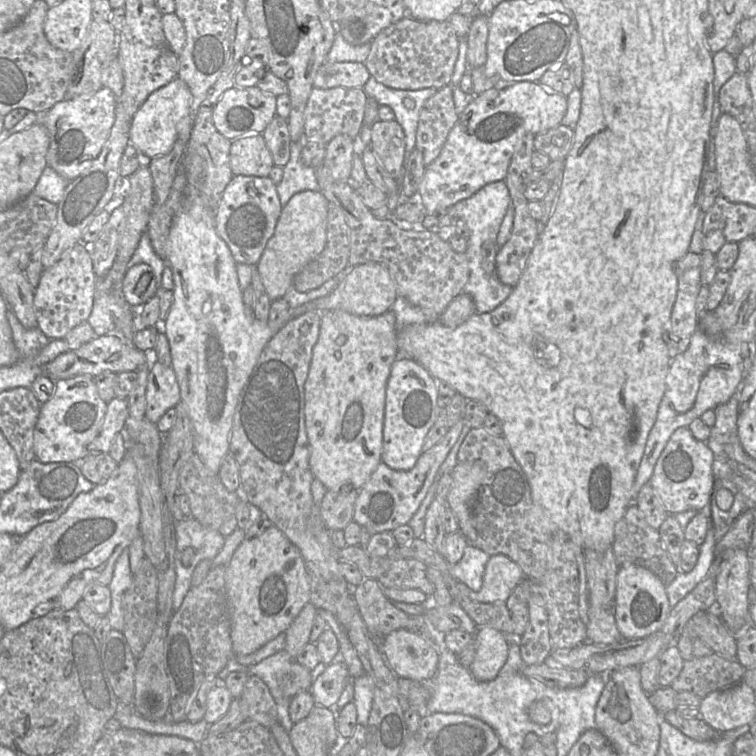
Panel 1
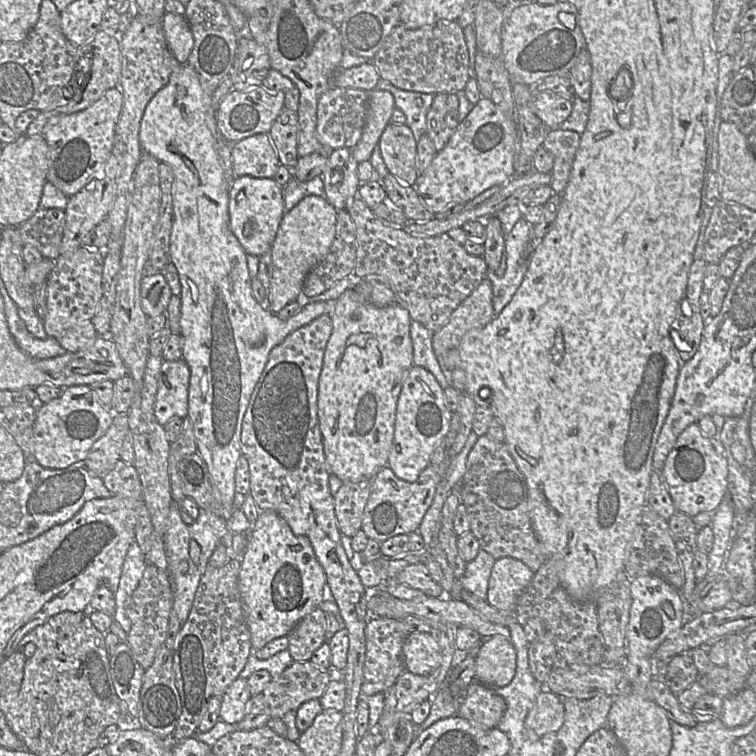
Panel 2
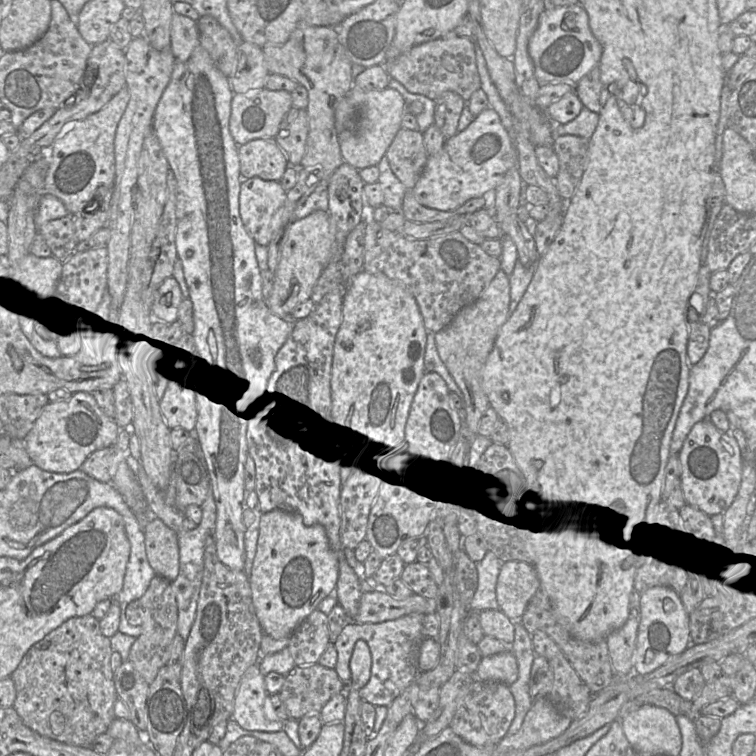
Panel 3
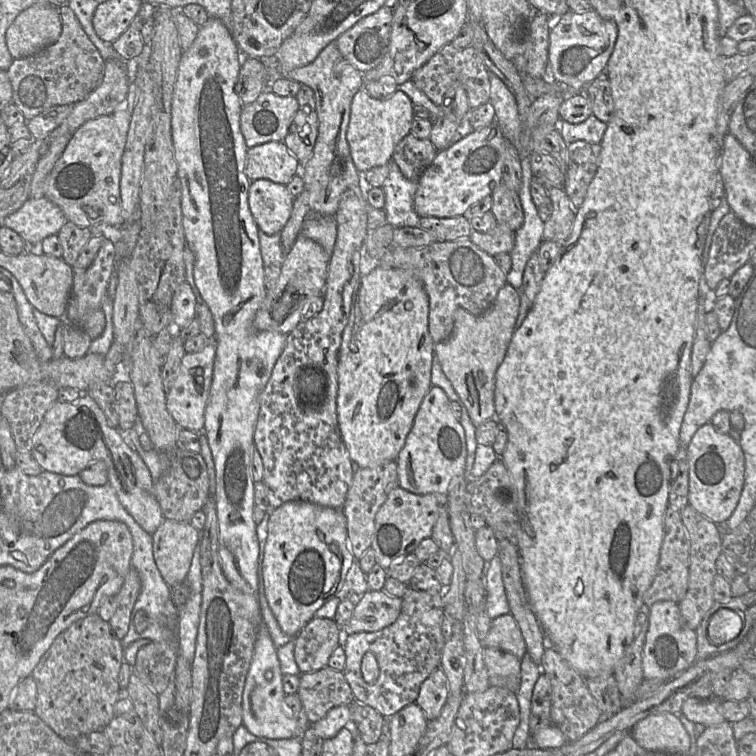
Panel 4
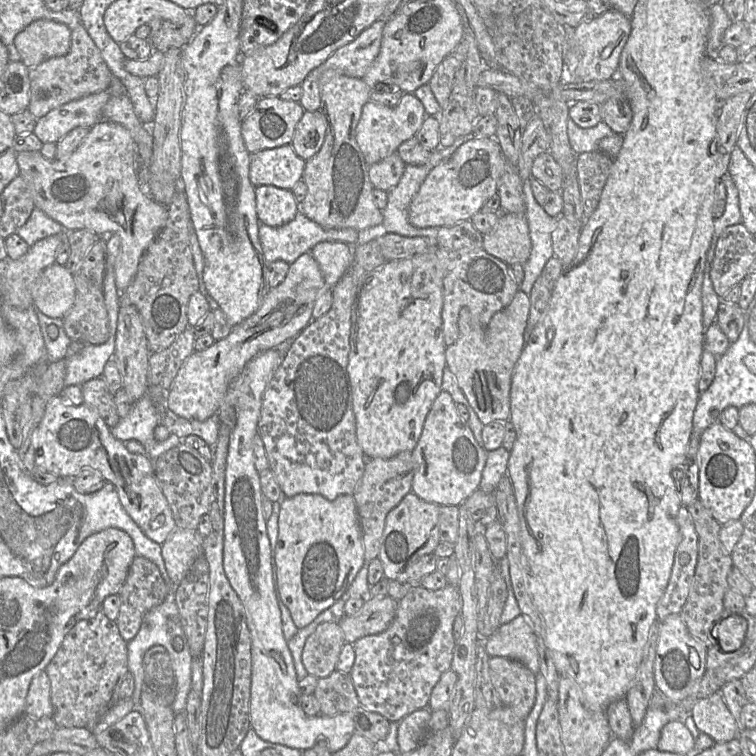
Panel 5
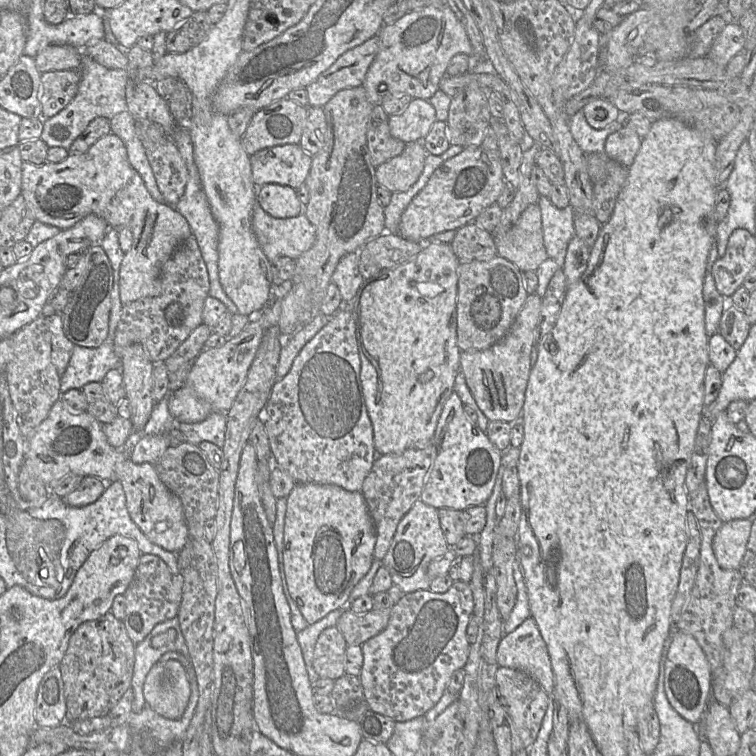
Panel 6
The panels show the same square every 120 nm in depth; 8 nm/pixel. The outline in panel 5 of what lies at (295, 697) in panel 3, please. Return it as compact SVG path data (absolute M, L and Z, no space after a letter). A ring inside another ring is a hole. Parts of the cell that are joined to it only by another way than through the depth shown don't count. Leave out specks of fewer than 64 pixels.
M337 670L318 679L313 695L320 704L320 715L323 716L352 713L360 705L350 675Z

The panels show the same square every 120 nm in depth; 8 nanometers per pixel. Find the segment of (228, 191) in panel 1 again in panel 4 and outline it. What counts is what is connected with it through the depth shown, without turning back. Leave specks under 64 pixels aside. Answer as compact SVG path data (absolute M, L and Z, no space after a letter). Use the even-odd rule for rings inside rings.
M267 179L252 181L249 207L258 228L267 235L280 233L290 218L294 196L287 186Z

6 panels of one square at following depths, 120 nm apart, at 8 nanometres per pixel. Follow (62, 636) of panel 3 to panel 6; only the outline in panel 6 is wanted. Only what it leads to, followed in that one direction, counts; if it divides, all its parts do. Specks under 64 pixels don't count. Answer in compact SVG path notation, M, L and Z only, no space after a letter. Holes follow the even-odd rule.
M108 612L98 619L82 623L72 634L67 651L59 664L66 697L66 723L109 714L132 686L134 662L135 644L128 636L122 619L119 620L111 612Z

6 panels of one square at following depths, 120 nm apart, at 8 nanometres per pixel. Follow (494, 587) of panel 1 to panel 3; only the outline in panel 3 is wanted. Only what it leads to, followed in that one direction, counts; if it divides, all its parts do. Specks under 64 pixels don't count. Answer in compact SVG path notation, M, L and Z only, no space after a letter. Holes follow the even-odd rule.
M518 560L503 562L496 584L499 610L511 620L519 621L540 587L540 578L534 565Z

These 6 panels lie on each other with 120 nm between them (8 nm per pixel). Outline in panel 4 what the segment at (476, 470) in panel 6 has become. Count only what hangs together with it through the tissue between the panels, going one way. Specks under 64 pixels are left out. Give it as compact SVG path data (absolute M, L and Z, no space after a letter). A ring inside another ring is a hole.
M432 385L421 402L405 444L395 460L399 486L414 494L446 496L452 478L466 475L466 459L464 428L453 412L445 391Z

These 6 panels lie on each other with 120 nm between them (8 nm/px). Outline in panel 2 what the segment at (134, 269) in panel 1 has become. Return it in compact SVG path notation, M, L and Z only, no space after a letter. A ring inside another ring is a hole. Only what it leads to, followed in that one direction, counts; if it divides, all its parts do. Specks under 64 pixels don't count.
M163 273L146 275L141 280L141 307L148 316L165 314L173 295Z

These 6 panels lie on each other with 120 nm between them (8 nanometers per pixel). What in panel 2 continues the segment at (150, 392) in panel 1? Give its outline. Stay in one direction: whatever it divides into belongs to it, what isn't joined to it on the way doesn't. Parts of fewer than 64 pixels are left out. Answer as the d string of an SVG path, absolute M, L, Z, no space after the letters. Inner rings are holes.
M183 359L164 360L153 409L160 425L165 425L174 416L181 419L188 416L189 382L190 369Z

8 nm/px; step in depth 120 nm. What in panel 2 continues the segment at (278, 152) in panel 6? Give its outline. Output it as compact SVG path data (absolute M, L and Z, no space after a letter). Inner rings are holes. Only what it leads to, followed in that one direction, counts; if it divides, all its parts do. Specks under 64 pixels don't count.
M258 133L232 143L231 159L236 177L273 178L280 165L267 133Z

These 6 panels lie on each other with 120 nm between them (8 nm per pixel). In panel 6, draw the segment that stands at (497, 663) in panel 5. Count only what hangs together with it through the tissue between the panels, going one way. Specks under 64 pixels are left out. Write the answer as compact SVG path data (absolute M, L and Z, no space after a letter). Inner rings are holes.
M501 666L496 671L496 689L523 745L530 747L547 712L549 695L526 672Z

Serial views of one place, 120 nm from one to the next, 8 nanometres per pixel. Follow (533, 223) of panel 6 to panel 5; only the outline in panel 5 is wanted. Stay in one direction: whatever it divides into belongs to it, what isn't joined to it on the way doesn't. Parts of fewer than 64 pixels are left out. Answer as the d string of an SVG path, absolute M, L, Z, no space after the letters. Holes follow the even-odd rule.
M525 212L501 214L493 230L483 235L483 249L508 265L524 264L532 249Z

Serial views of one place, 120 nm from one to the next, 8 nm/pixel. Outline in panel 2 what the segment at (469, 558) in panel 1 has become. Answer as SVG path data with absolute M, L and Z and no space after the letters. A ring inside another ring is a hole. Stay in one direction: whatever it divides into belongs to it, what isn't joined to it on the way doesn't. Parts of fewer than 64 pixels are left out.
M480 549L477 556L466 564L460 585L483 600L487 600L488 583L496 559Z

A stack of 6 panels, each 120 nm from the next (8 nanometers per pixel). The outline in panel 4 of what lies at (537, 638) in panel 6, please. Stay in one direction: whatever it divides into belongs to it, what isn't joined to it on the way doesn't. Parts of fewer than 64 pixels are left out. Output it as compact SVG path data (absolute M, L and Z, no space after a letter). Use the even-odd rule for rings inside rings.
M511 613L492 619L483 646L499 648L517 656L519 659L527 653L522 632Z

